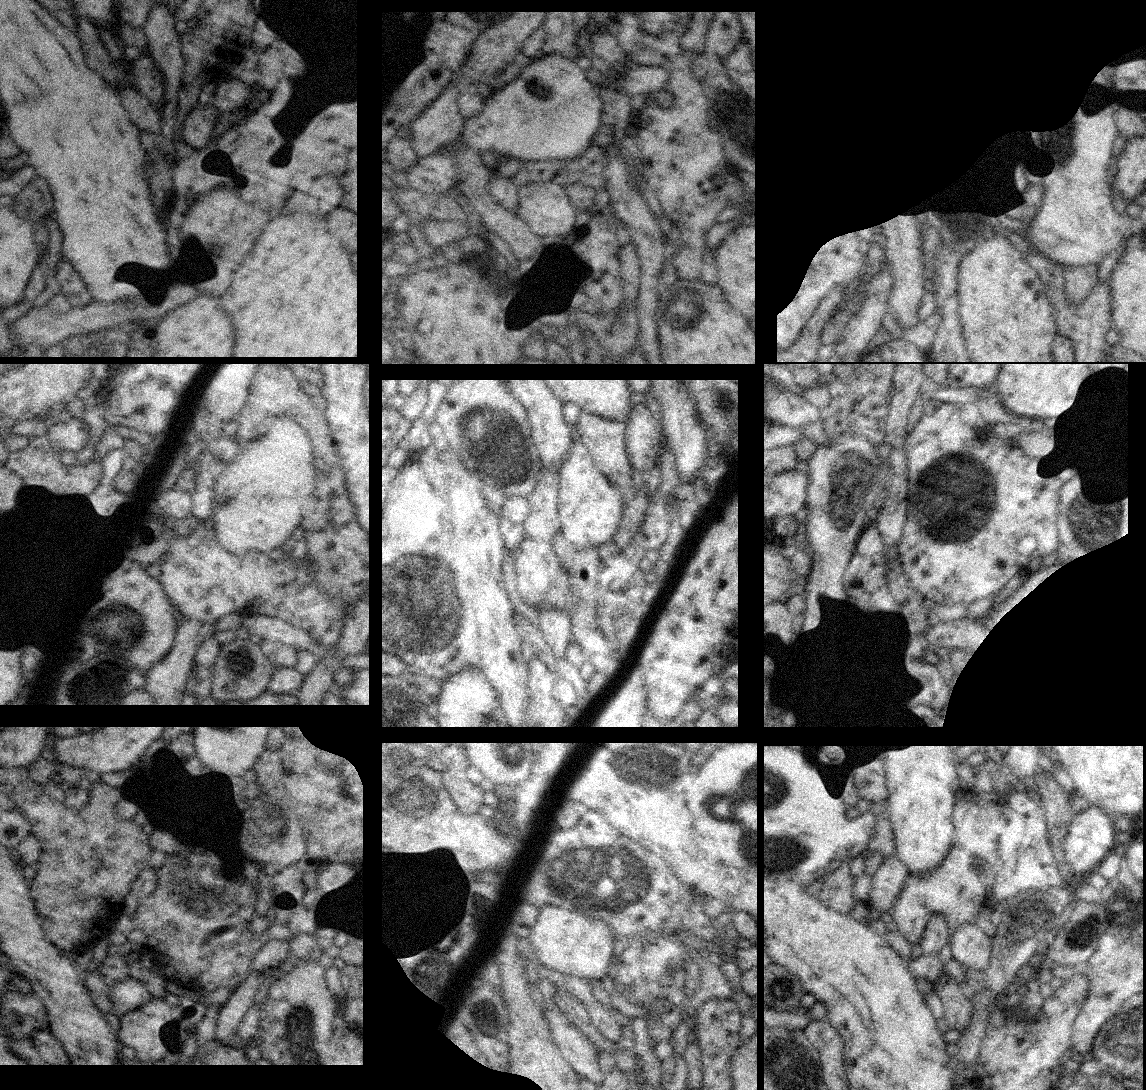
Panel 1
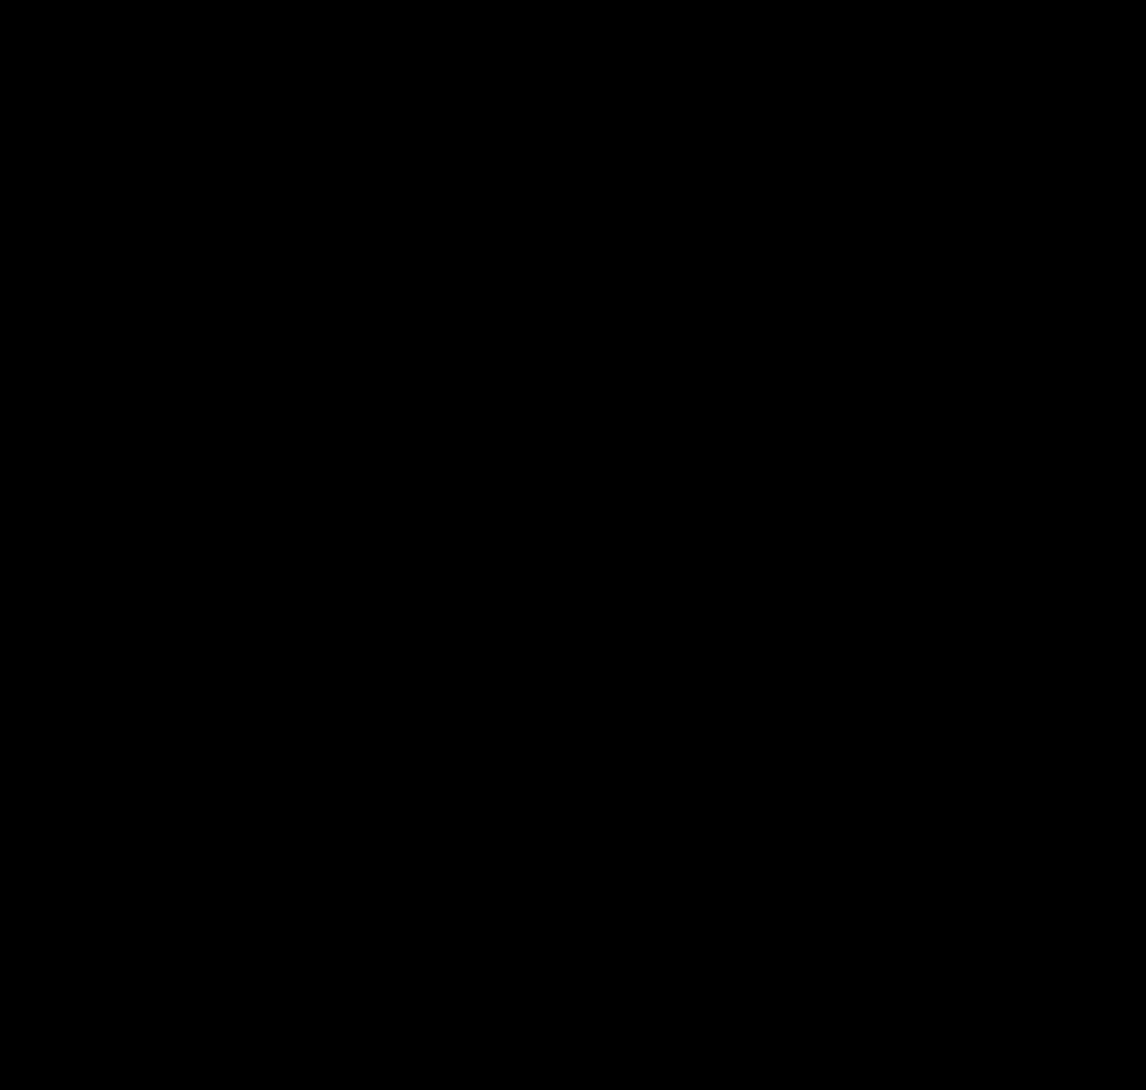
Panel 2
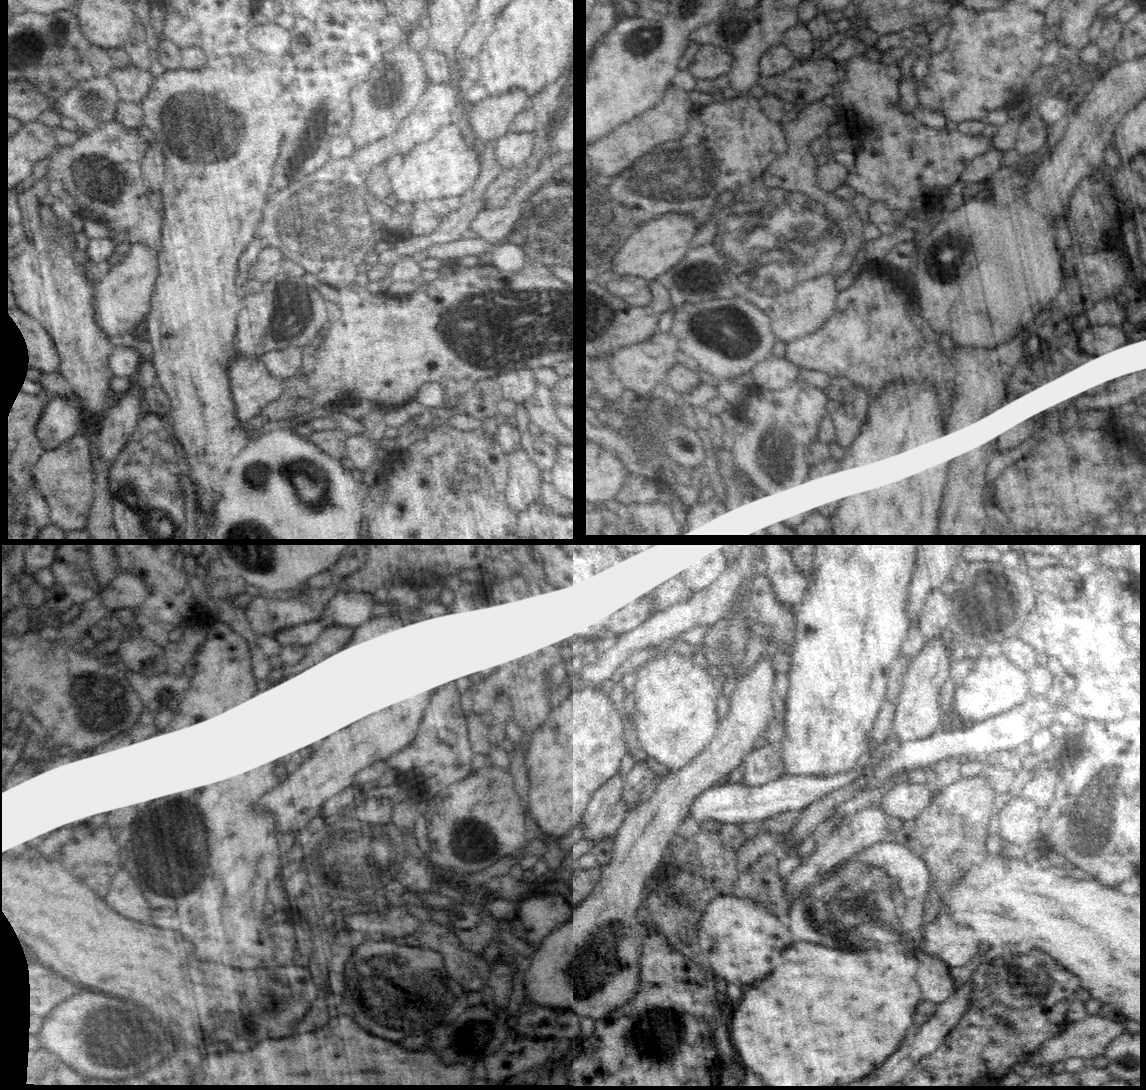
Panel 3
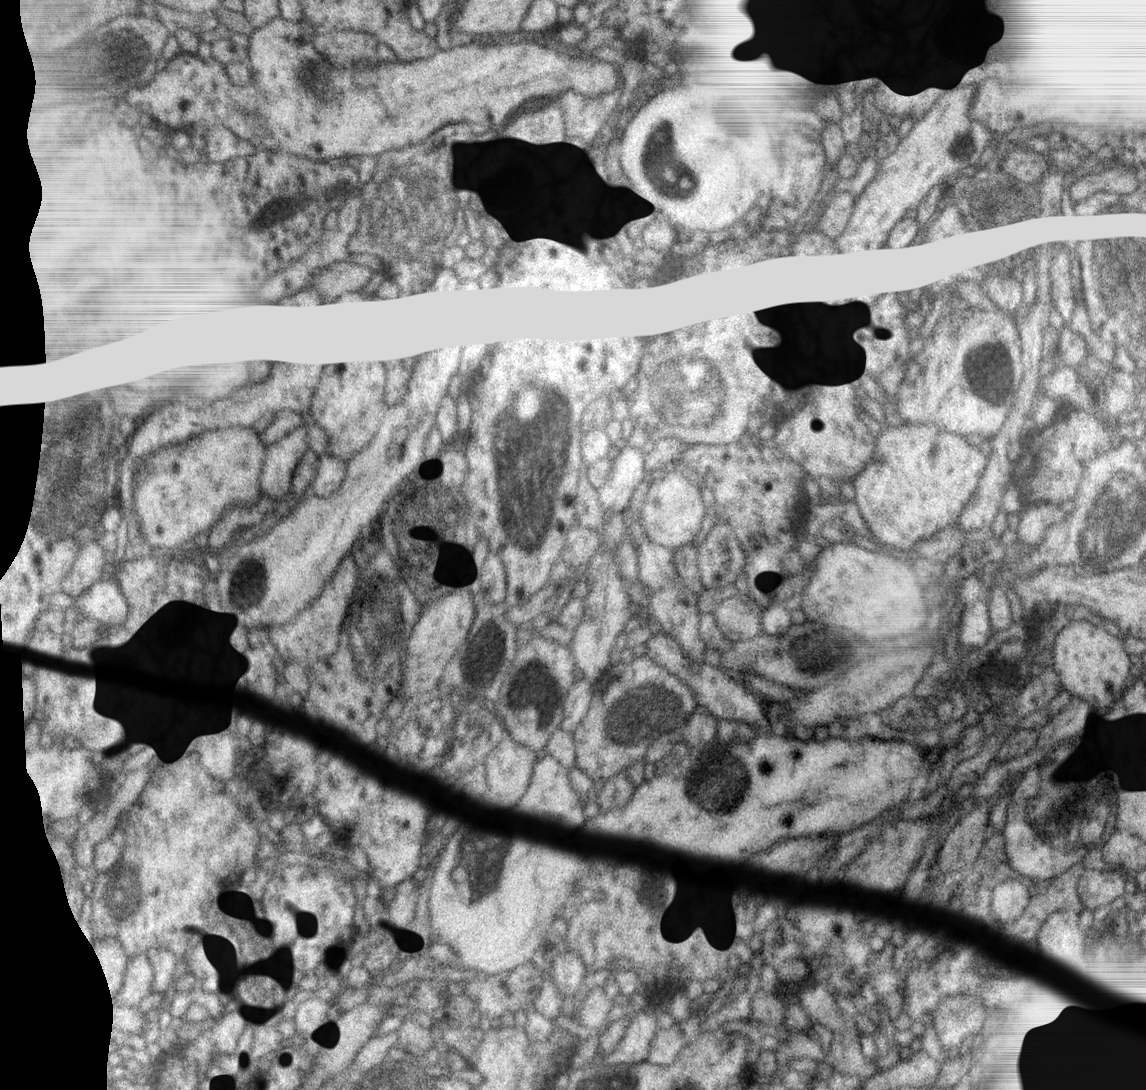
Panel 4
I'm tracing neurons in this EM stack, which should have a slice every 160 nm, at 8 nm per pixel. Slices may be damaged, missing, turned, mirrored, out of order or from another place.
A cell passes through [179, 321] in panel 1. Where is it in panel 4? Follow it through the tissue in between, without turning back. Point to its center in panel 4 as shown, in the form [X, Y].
[1092, 663]

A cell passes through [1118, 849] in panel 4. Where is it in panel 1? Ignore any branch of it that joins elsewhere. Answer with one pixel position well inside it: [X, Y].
[345, 225]

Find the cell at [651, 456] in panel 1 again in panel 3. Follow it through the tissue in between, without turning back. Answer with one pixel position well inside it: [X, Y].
[513, 149]

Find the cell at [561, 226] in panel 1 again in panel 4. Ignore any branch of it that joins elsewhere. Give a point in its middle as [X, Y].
[672, 512]

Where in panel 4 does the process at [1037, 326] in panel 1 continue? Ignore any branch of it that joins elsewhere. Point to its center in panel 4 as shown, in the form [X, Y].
[183, 489]

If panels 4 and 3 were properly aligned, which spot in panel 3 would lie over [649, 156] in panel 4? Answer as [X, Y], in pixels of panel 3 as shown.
[281, 453]

